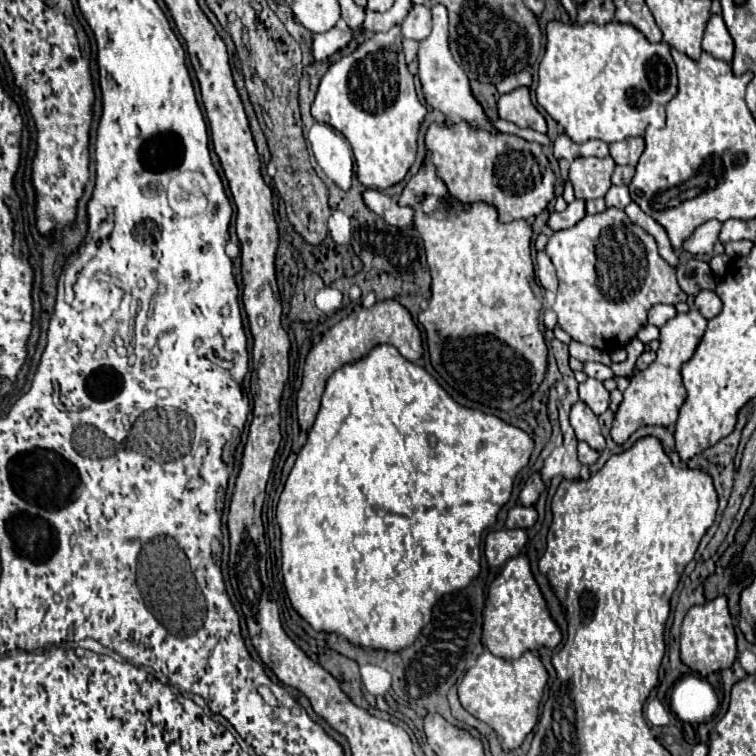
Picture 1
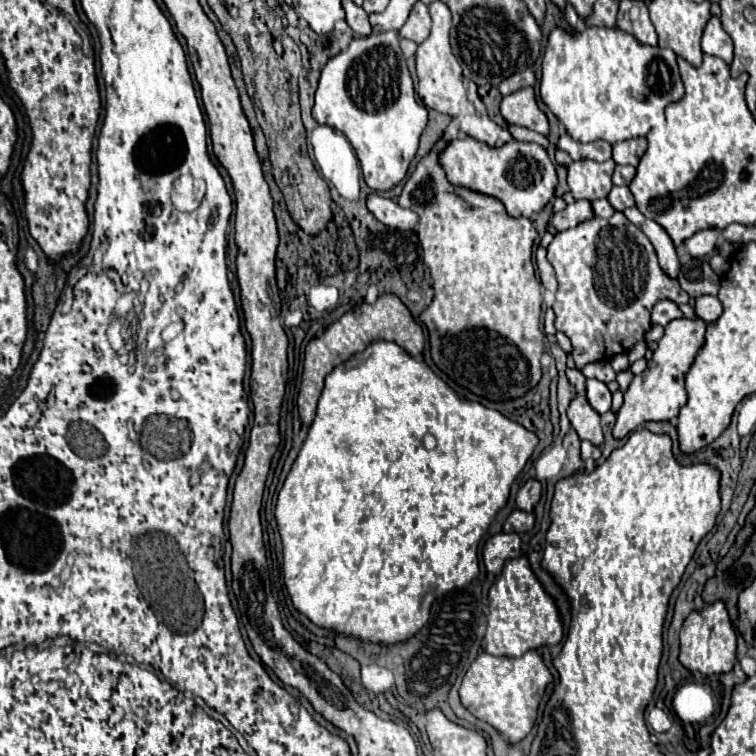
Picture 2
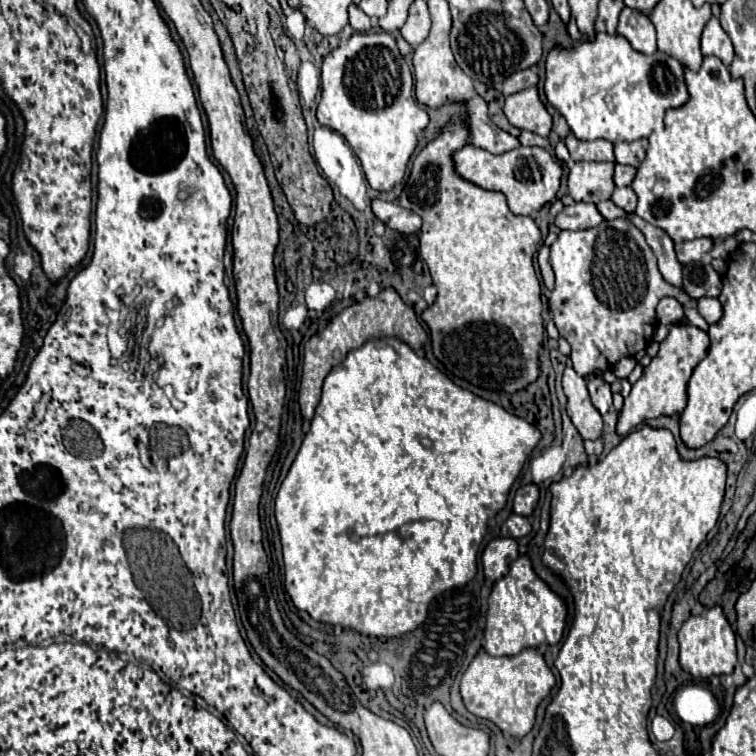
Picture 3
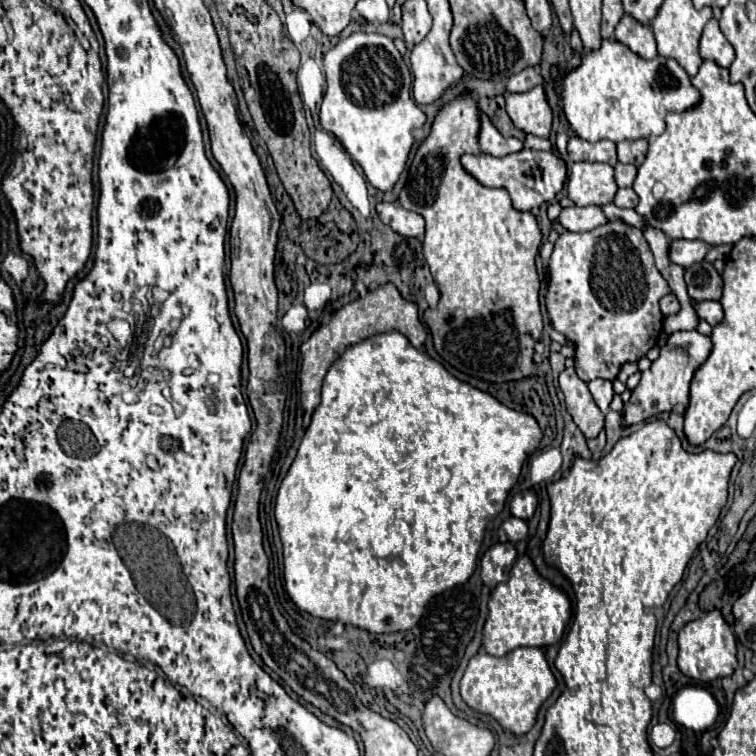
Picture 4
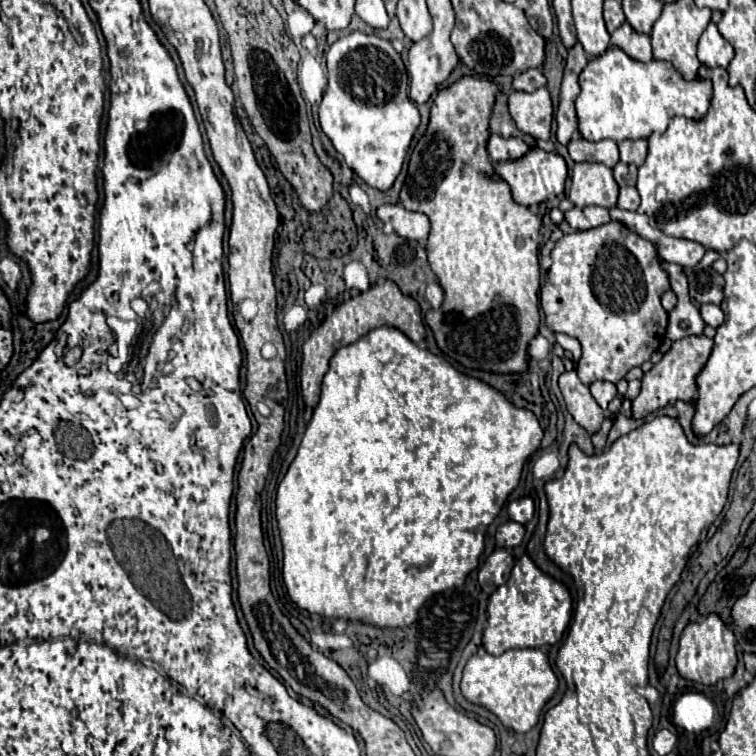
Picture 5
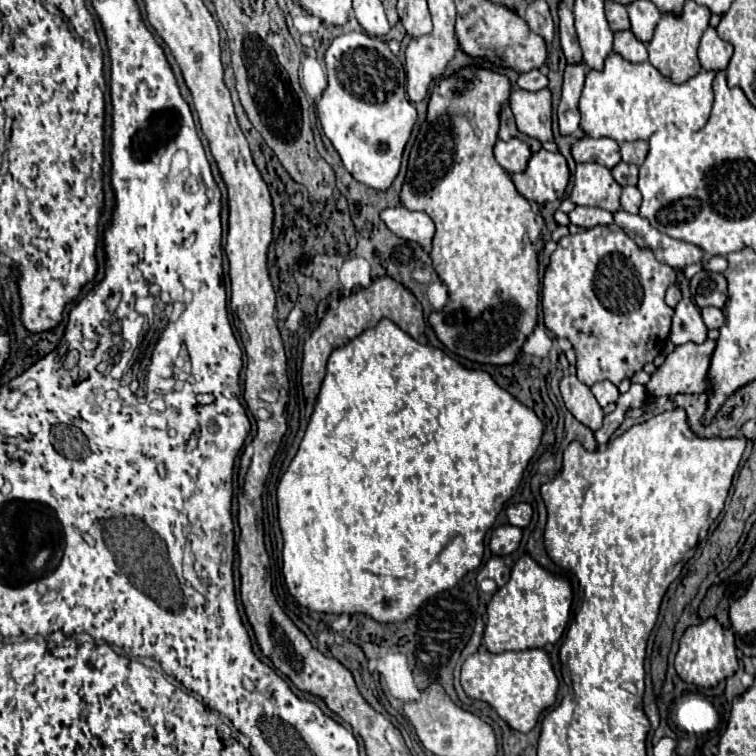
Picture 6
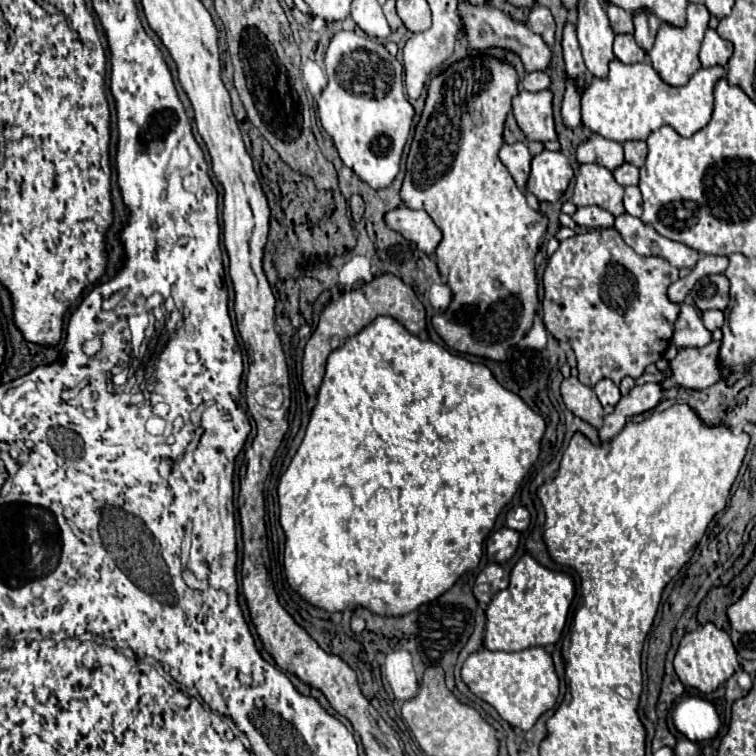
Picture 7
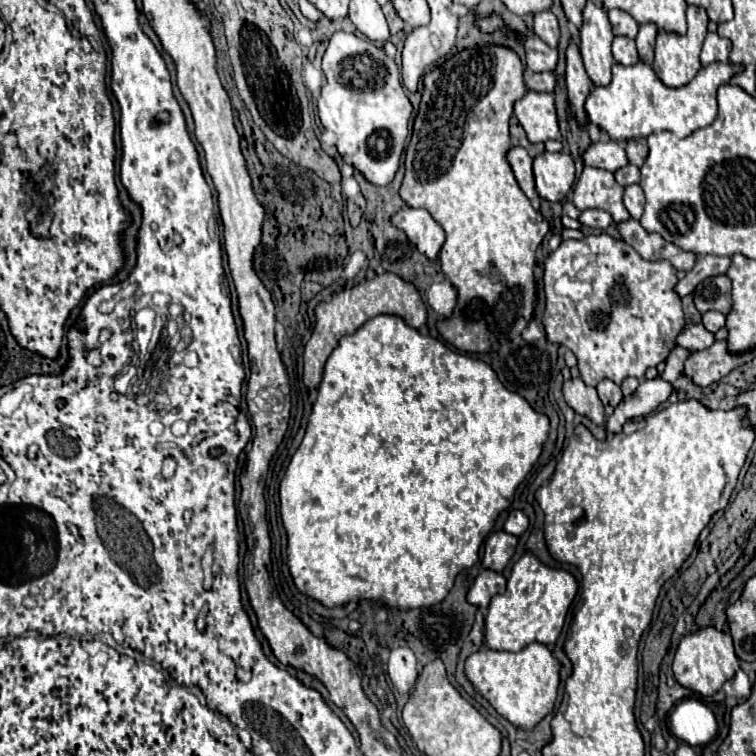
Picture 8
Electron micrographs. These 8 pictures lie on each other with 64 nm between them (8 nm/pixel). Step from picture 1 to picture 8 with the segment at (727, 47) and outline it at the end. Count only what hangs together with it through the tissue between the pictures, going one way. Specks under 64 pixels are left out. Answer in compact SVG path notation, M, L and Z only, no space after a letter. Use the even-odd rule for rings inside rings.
M708 32L702 48L702 66L708 66L712 62L728 62L728 54L732 50L732 44L728 38L722 38L714 32Z

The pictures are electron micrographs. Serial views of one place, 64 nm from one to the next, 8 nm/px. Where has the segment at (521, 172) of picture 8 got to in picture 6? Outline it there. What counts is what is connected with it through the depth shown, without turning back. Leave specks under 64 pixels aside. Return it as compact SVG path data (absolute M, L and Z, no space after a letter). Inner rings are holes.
M512 138L510 142L502 142L498 140L496 146L494 146L494 154L496 154L496 160L498 164L510 172L510 174L518 174L518 172L524 172L532 152L528 148L528 144L524 144L522 140L518 138Z

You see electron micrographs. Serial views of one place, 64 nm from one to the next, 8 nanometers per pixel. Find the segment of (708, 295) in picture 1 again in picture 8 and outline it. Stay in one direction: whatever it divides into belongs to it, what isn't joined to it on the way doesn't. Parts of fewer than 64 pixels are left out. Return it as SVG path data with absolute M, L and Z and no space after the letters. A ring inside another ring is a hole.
M706 312L702 316L702 324L708 332L718 332L726 324L726 316L722 312Z

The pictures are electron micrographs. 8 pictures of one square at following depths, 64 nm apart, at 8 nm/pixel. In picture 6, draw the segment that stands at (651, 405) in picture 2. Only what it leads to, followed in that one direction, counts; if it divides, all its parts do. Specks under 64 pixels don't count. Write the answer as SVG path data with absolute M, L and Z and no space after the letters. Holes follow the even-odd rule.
M714 340L704 344L682 344L666 356L666 362L652 374L650 384L646 384L648 394L654 398L676 396L676 394L700 394L708 388L708 368L710 358L716 348Z

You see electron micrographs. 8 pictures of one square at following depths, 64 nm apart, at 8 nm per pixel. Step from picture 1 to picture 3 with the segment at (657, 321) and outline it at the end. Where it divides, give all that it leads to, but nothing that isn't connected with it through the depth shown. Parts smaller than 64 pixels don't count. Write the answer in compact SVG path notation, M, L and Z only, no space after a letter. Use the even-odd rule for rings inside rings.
M662 298L658 302L656 314L658 314L658 322L668 326L668 324L684 318L684 308L682 308L682 304L676 298Z

